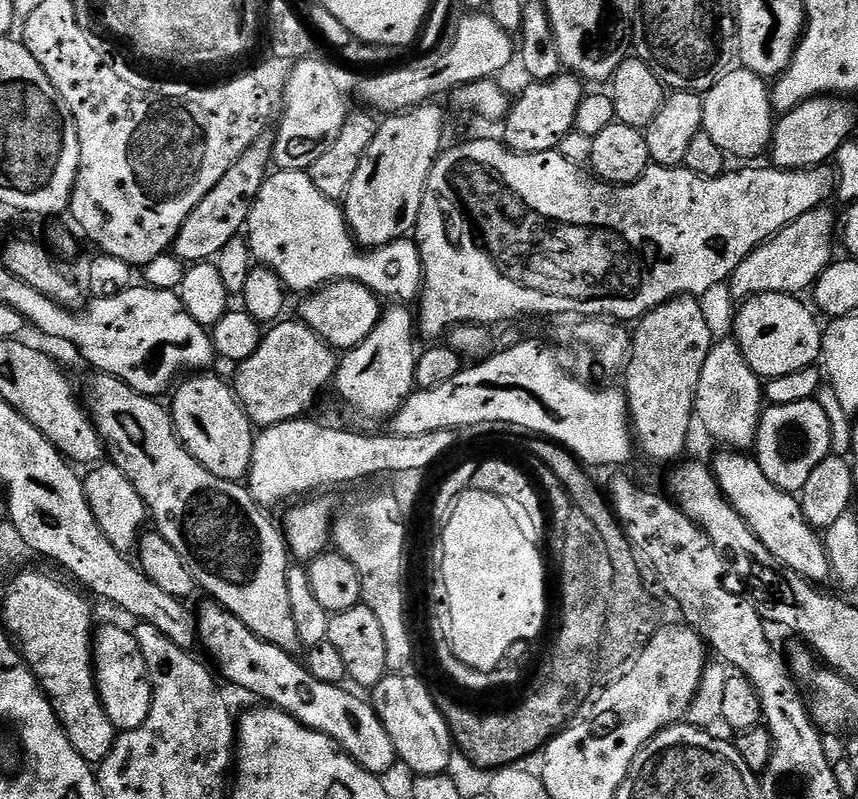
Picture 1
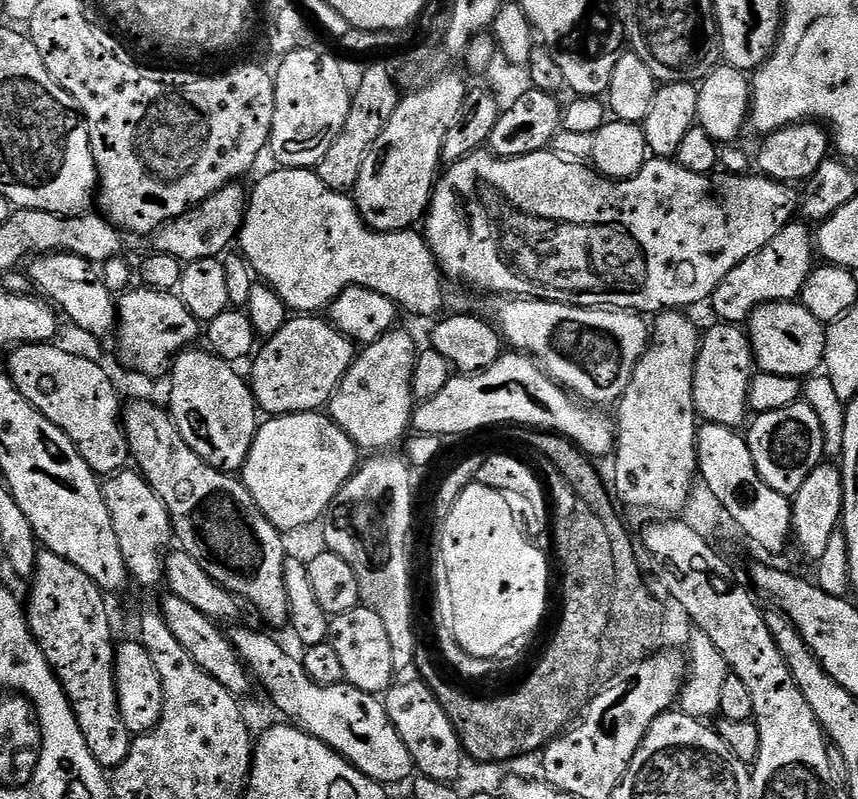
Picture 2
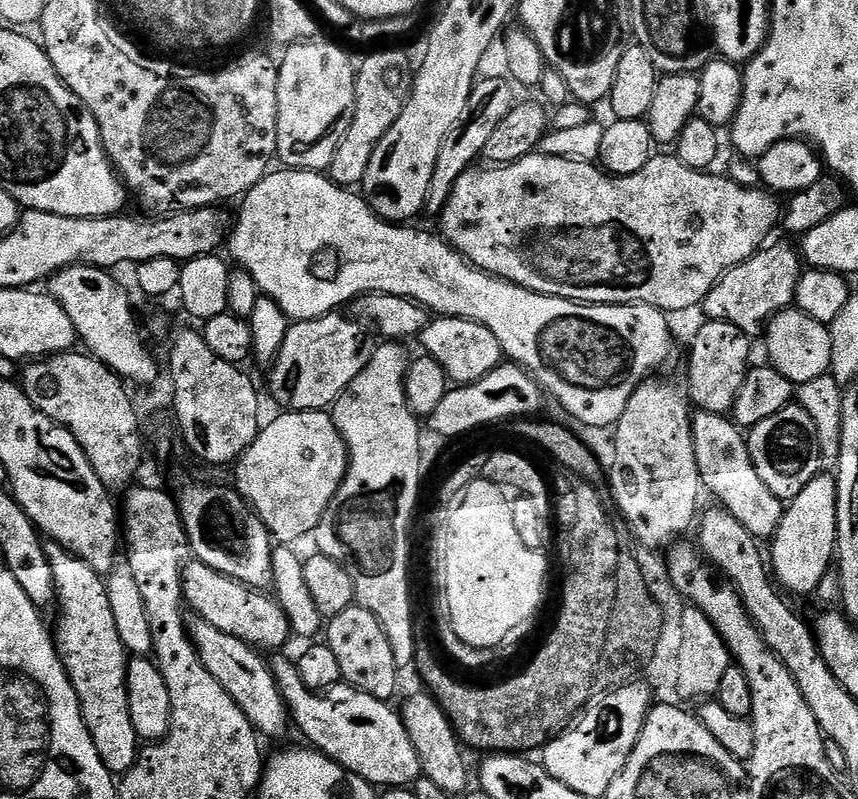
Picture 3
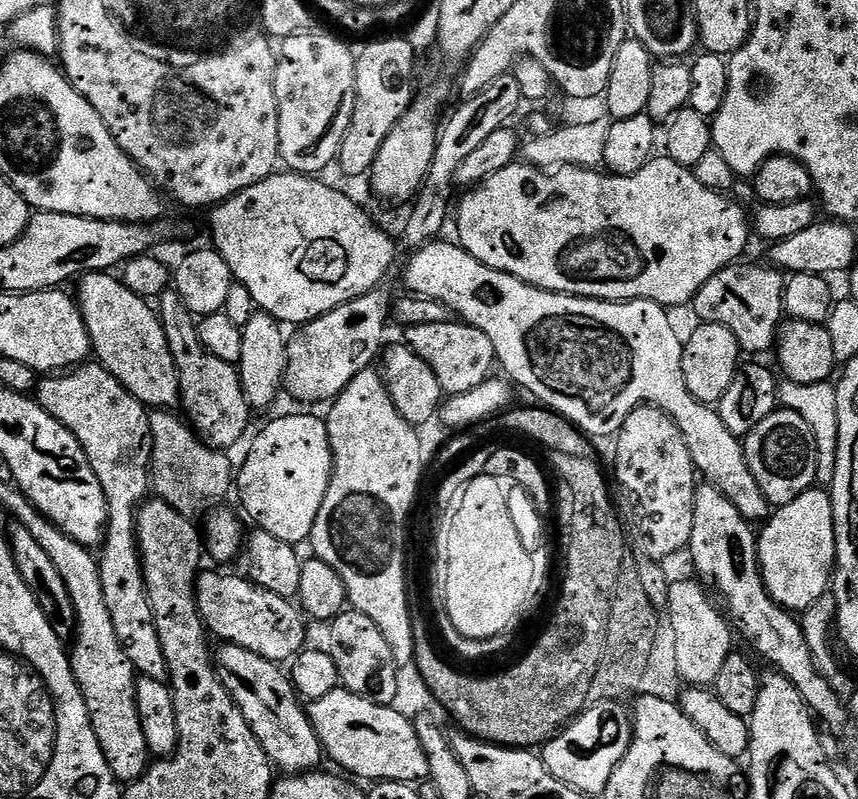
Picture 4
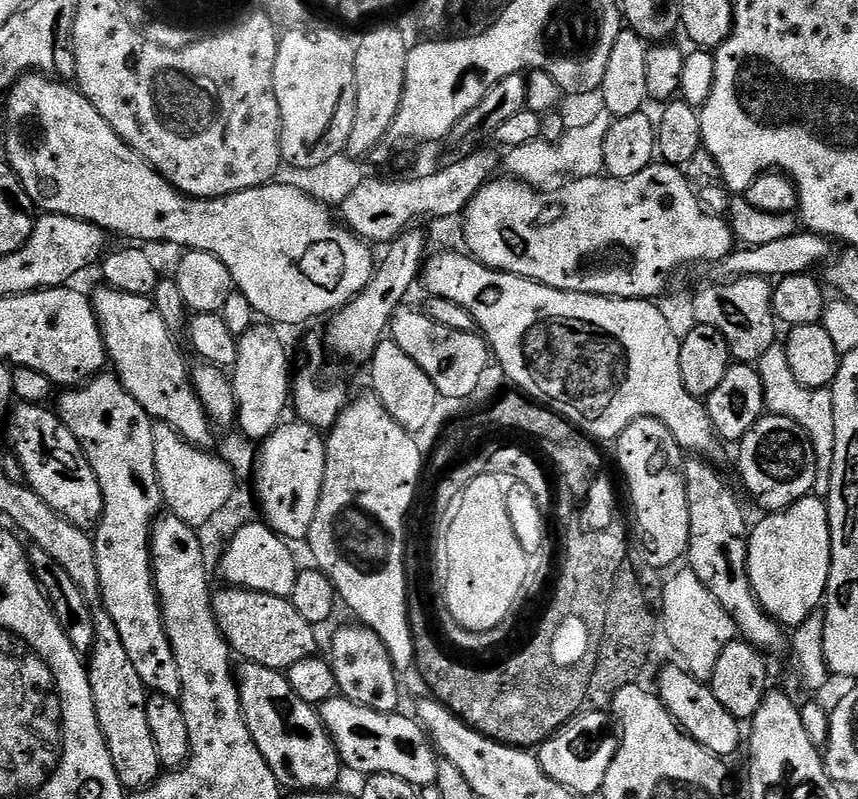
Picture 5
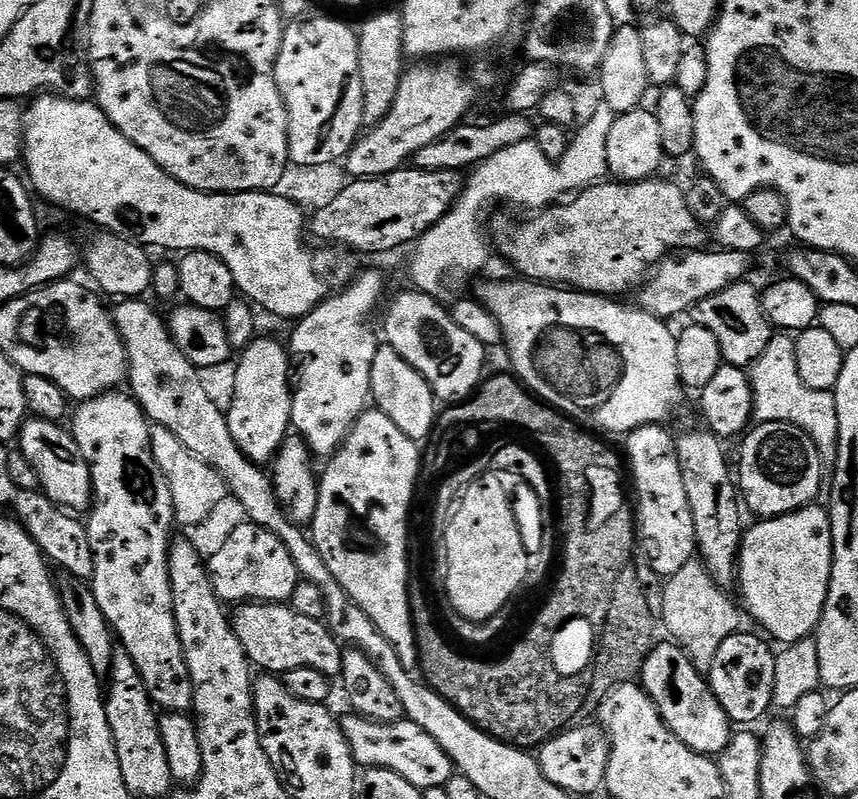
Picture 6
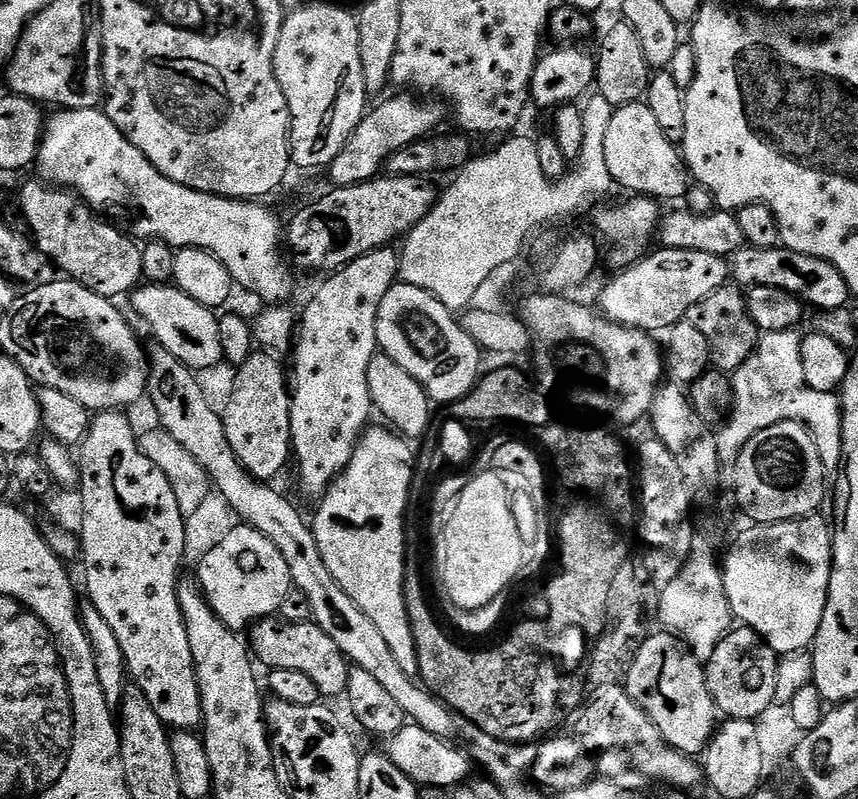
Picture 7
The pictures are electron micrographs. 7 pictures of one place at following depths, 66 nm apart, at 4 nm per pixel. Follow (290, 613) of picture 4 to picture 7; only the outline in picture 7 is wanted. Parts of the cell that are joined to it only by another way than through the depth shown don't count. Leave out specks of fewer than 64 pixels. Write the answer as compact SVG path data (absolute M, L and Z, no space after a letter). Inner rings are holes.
M261 618L251 625L251 632L250 651L261 665L265 664L265 669L302 670L308 678L314 678L314 684L318 686L321 697L344 696L350 667L348 659L316 623L306 620L293 622L283 618Z

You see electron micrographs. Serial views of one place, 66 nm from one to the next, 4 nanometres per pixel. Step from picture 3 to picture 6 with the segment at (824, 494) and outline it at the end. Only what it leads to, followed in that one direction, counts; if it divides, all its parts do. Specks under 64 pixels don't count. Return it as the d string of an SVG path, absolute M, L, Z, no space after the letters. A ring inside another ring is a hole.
M813 502L809 504L808 507L800 508L798 509L797 512L791 512L790 514L786 514L785 516L769 516L767 518L757 519L755 521L756 525L754 525L753 528L749 530L749 532L747 529L747 531L743 533L743 536L740 542L740 558L738 561L738 589L740 588L741 594L744 595L745 605L743 604L743 607L746 609L746 612L747 612L746 607L748 607L749 614L752 615L753 618L756 619L757 622L760 623L761 626L764 627L766 631L769 632L769 634L767 633L767 635L771 637L773 641L775 641L774 639L781 640L780 644L784 646L797 643L802 639L811 637L813 633L815 633L817 626L820 625L820 619L822 618L822 614L824 613L824 603L826 602L826 598L828 597L828 587L830 586L830 578L832 577L832 518L831 518L829 509L827 507L819 508L818 505L819 503Z

